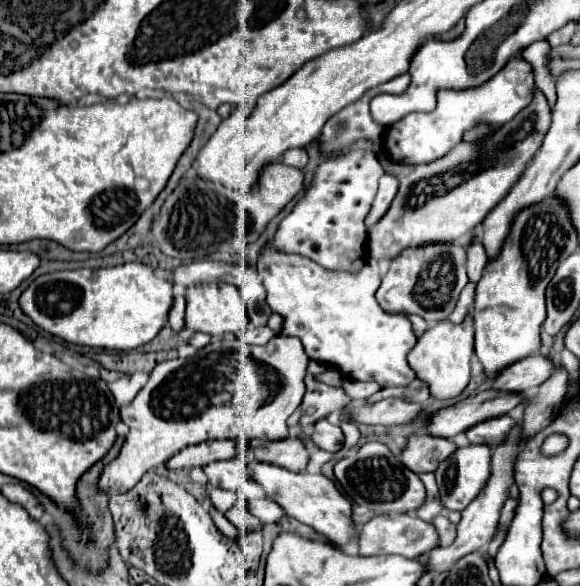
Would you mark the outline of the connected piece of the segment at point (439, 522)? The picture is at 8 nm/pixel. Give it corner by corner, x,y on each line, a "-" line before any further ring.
444,515
434,517
432,525
436,527
436,531
440,535
440,547
448,547
454,541
454,537
456,537
456,525
452,525

